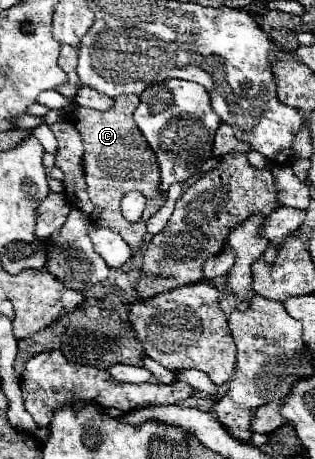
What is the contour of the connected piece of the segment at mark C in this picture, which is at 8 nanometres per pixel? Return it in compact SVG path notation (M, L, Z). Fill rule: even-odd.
M121 95L115 97L115 107L109 111L95 111L79 105L73 107L75 127L79 129L85 143L83 169L87 175L87 193L95 205L89 219L93 225L119 233L133 249L141 247L141 237L147 233L145 221L155 215L167 201L167 193L159 193L159 163L155 161L155 153L133 121L133 111L137 105L137 95ZM133 189L147 197L147 209L139 223L127 223L119 213L121 197Z

